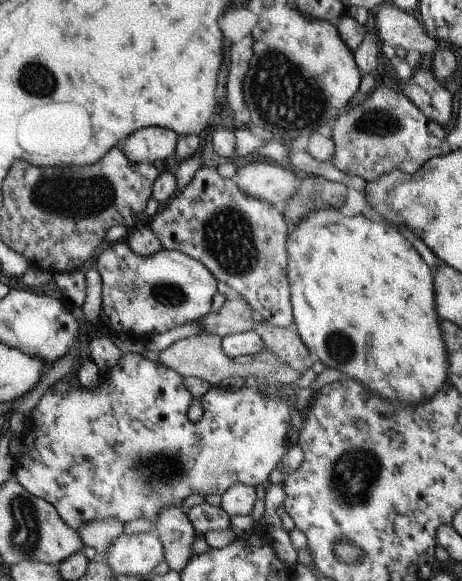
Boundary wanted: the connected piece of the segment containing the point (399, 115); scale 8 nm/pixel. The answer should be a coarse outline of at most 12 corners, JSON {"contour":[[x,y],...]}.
{"contour":[[370,92],[331,125],[331,162],[366,181],[415,174],[445,130],[402,92]]}

